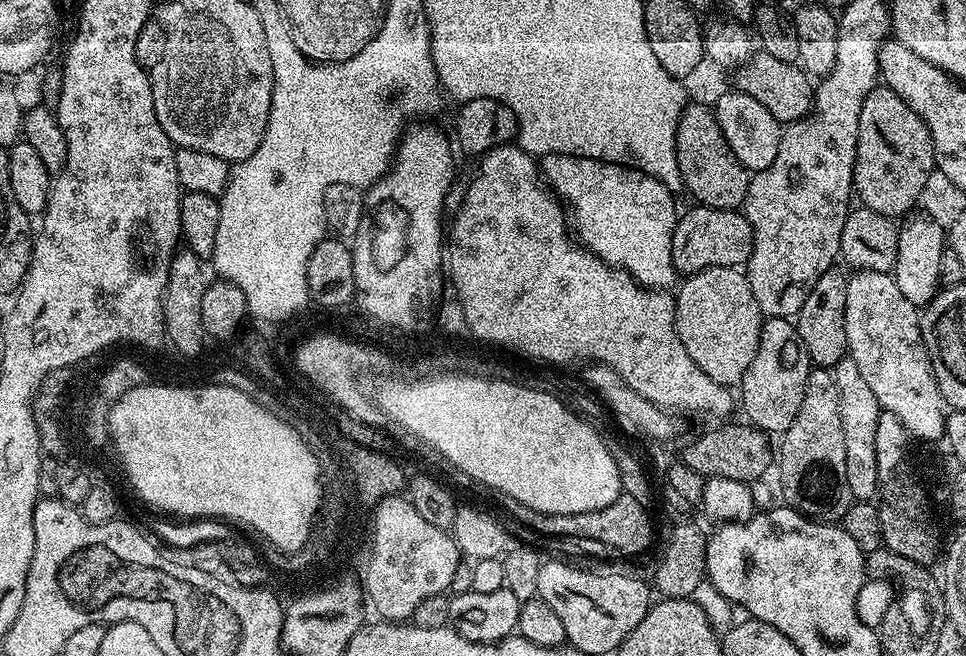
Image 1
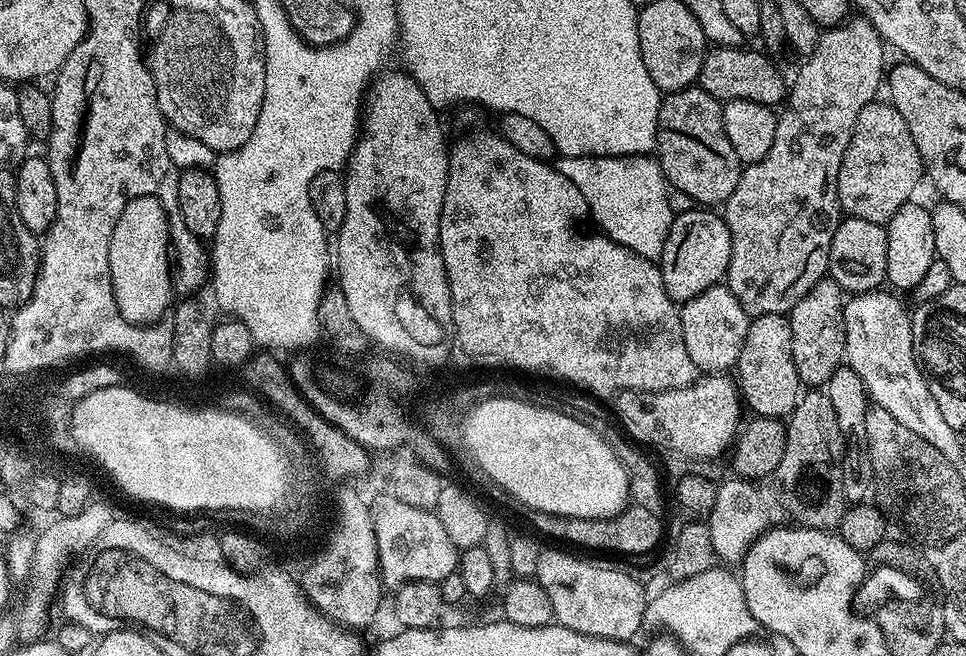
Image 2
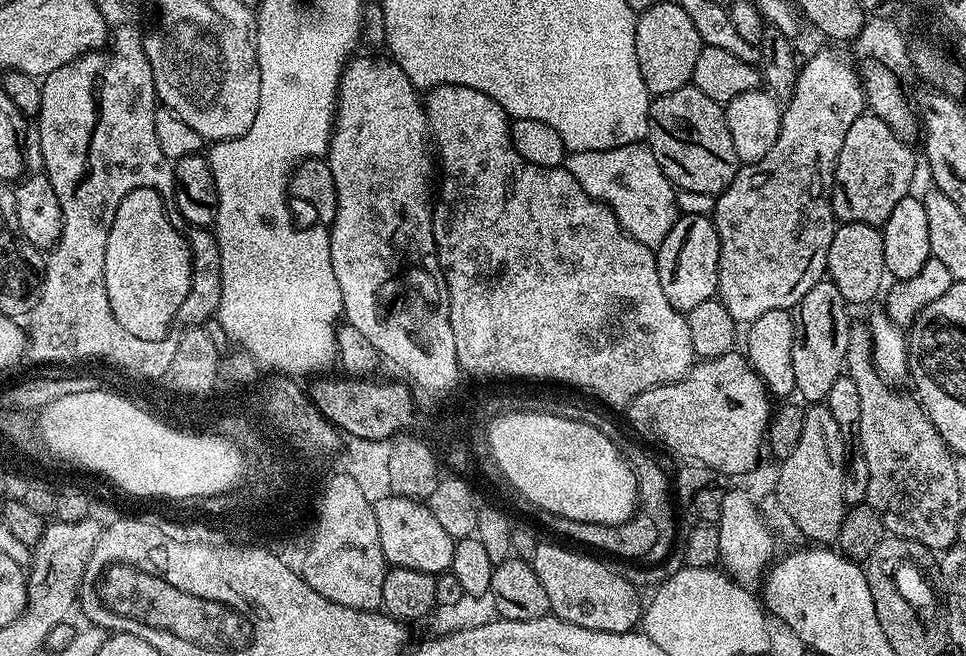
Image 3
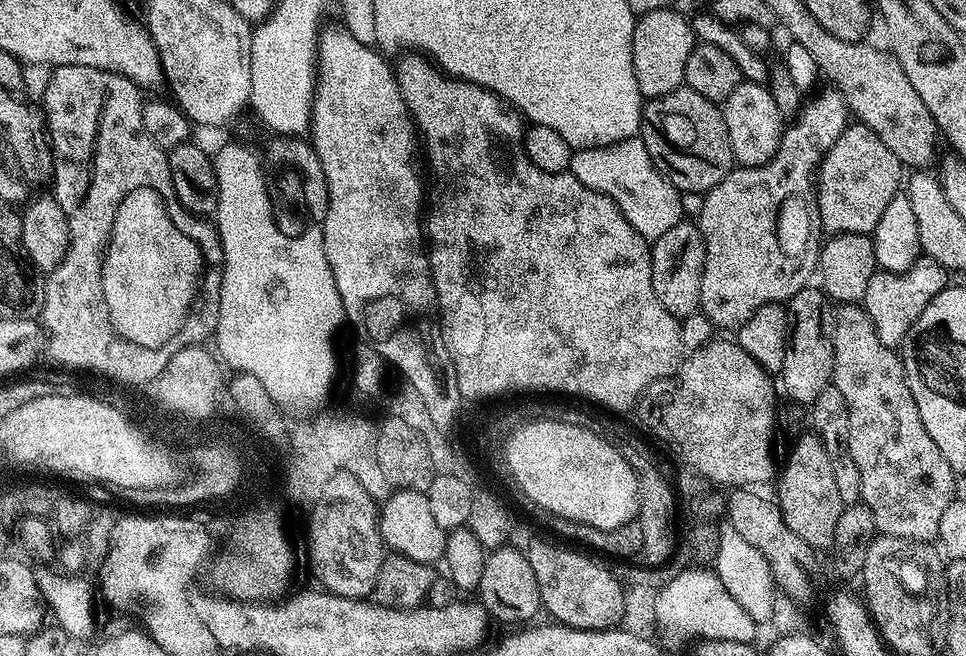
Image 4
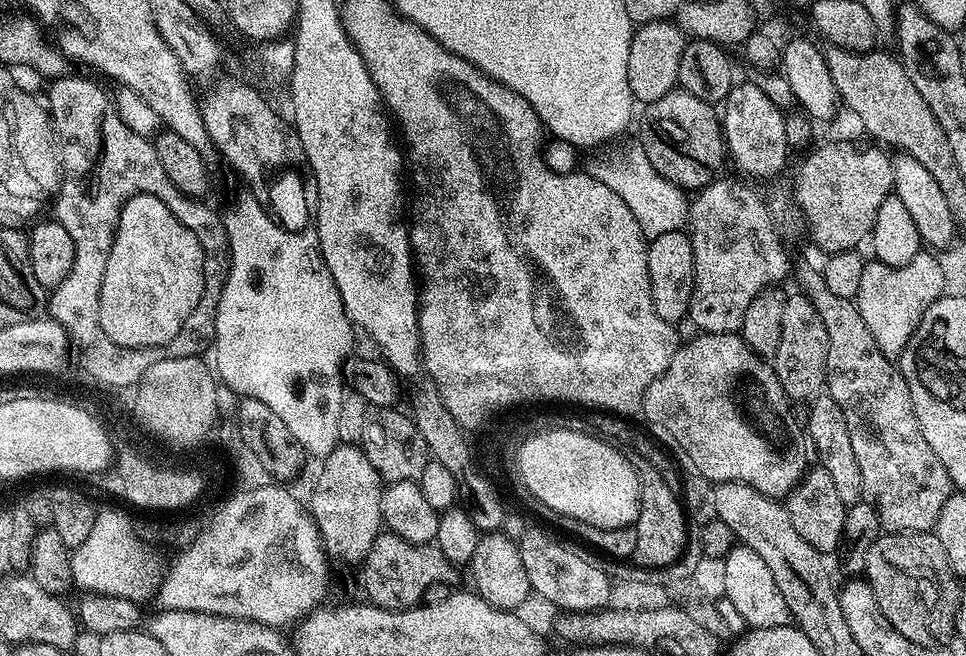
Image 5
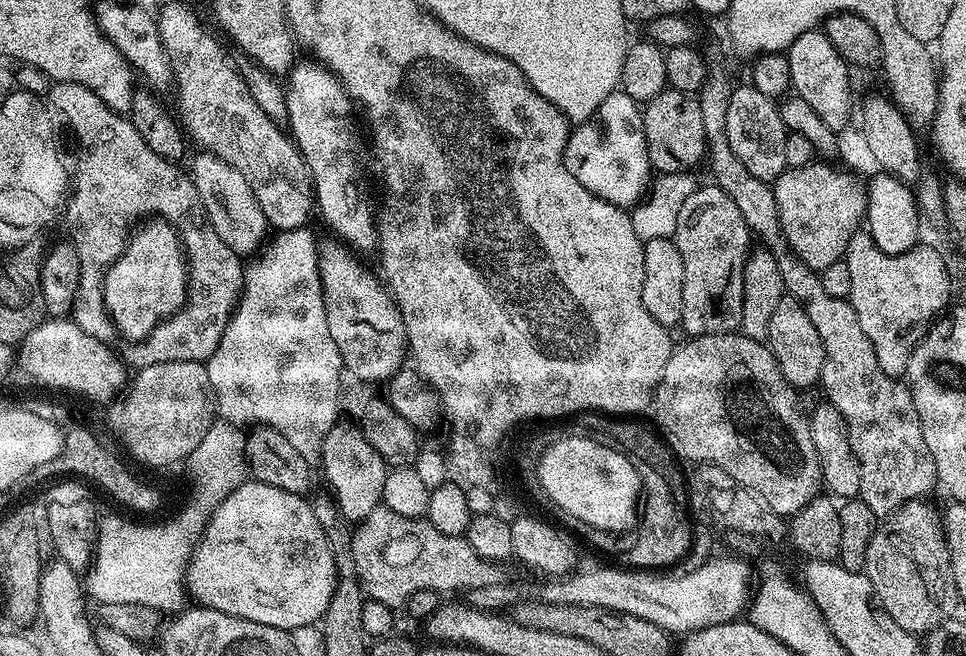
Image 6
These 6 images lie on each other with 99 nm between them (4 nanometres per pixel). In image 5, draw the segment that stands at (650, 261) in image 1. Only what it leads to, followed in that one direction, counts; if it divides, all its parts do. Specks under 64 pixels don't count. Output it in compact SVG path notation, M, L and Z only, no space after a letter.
M632 142L617 162L604 160L601 164L594 165L590 168L590 174L598 178L598 182L610 186L610 190L614 190L614 194L618 194L618 198L622 198L622 202L630 206L630 214L638 218L638 226L644 231L645 237L679 232L685 227L690 207L689 197L684 197L687 196L685 189L662 178L662 174L658 174L658 170L650 166L650 158L646 158L644 148L638 142Z

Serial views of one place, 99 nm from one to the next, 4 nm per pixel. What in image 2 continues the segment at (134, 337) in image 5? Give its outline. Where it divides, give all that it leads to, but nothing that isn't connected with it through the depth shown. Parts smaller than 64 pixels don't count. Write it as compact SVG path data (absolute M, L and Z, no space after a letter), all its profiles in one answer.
M142 195L132 197L124 206L122 214L119 215L118 222L115 223L114 232L111 235L110 240L110 272L111 272L111 284L115 294L115 301L118 302L119 313L131 324L142 324L145 326L151 326L157 323L166 313L166 308L171 307L172 301L172 288L174 292L174 284L170 282L170 264L168 262L168 256L170 260L170 222L168 214L162 207L162 205L152 196Z

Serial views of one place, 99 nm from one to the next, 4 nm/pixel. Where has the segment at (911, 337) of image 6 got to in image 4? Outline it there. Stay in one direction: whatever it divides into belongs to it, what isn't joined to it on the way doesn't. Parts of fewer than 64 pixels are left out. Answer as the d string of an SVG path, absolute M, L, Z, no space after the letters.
M921 255L919 260L910 266L905 272L886 272L878 270L870 278L866 286L866 294L862 306L874 322L874 330L878 338L887 348L896 350L903 345L906 334L918 322L918 314L926 310L926 306L944 288L949 287L949 269L944 268L938 261L934 261L928 255Z

